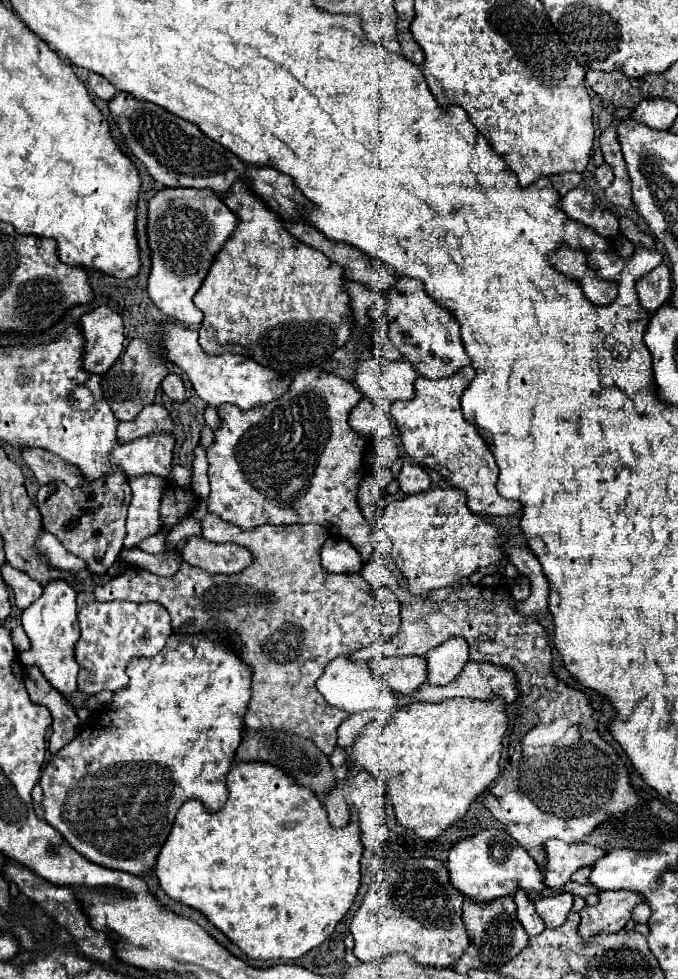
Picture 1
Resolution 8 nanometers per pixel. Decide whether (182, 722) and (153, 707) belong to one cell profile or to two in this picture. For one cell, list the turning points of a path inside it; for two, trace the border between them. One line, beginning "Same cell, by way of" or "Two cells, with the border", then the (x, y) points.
Same cell, by way of (156, 716)

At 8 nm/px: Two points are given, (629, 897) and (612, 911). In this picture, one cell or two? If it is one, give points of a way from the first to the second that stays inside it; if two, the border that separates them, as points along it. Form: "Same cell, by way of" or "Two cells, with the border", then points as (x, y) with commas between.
Same cell, by way of (622, 906)

